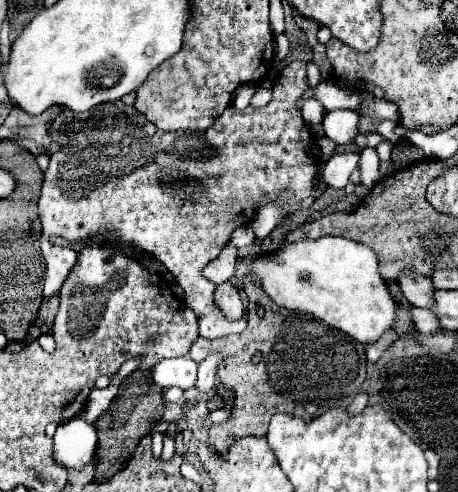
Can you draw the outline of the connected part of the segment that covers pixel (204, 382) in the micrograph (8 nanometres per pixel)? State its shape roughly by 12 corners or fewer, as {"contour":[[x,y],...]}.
{"contour":[[209,354],[199,364],[197,388],[209,392],[215,386],[215,372],[225,358]]}

